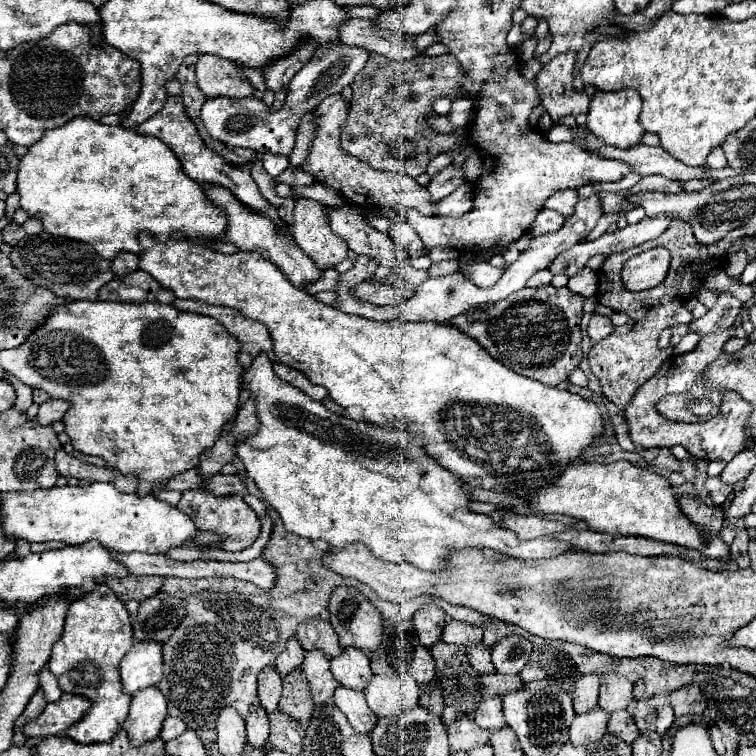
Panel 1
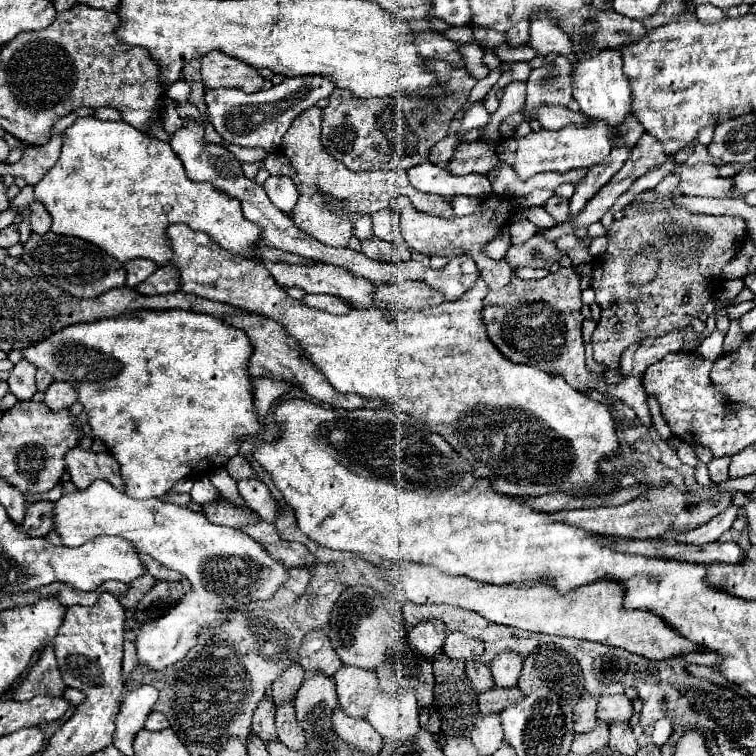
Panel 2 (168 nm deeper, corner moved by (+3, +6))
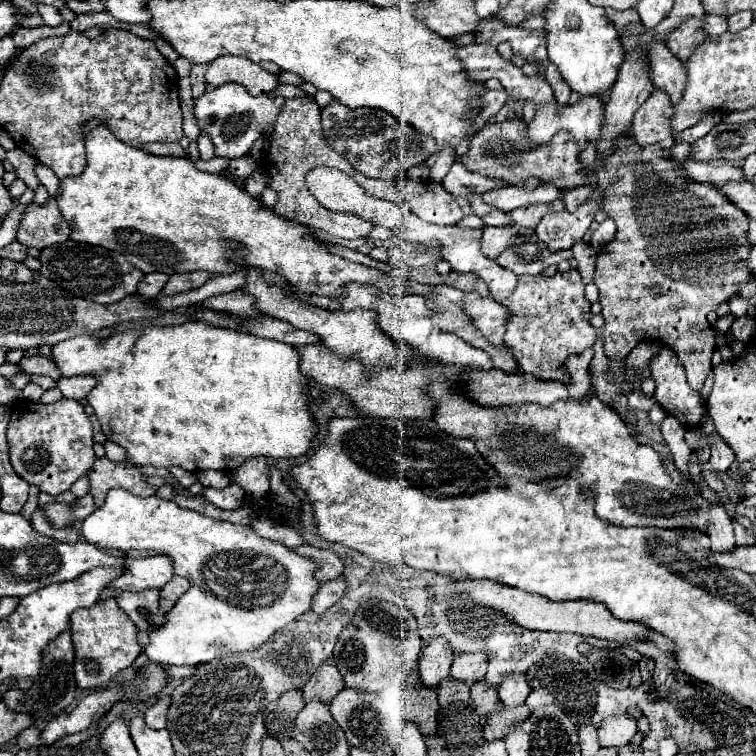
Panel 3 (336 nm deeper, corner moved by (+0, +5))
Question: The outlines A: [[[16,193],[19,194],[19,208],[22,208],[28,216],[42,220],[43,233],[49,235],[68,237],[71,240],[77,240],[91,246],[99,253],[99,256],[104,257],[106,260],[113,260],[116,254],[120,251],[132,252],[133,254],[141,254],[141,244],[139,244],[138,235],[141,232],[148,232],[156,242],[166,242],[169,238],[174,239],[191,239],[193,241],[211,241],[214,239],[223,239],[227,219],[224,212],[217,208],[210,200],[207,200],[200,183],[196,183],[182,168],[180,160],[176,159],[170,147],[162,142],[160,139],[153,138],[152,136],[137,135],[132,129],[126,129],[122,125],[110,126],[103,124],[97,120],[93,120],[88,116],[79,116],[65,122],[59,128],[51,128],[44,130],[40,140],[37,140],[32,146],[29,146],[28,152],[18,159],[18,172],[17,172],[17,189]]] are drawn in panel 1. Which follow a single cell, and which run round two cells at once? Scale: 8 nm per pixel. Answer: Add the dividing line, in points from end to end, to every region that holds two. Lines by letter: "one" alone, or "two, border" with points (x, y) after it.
A: one

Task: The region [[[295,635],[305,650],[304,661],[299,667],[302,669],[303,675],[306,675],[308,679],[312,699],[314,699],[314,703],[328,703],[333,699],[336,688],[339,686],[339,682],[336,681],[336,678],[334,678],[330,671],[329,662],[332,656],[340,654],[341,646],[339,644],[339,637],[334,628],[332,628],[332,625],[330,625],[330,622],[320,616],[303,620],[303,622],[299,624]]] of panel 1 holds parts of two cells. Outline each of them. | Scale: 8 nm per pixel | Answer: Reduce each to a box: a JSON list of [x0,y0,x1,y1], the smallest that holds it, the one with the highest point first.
[[295,616,341,659],[299,648,339,704]]

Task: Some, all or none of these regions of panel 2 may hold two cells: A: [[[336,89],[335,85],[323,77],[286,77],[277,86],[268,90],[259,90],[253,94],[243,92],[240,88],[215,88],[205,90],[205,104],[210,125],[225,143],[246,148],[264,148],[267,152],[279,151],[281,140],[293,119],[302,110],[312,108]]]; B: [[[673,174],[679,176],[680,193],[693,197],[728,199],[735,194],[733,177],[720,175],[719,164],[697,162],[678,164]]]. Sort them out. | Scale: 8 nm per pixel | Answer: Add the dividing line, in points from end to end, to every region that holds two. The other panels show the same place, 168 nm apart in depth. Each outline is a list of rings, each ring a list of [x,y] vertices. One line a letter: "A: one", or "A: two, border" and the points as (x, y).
A: one
B: one

